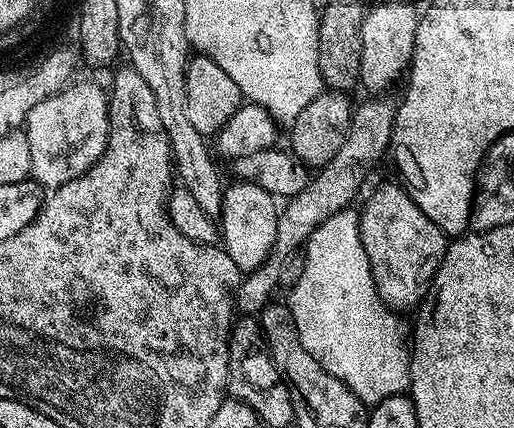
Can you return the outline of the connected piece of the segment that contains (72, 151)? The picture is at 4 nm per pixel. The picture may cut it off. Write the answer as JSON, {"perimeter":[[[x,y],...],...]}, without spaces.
{"perimeter":[[[78,82],[35,104],[24,122],[30,148],[30,175],[47,190],[59,189],[87,173],[106,153],[110,136],[108,93],[93,82]]]}

